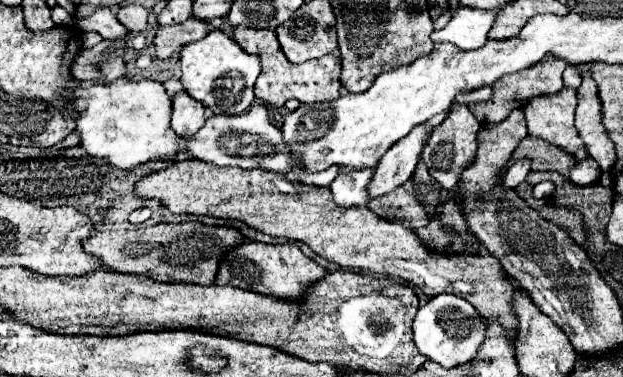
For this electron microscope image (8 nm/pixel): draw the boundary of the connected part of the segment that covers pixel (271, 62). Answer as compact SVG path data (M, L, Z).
M232 28L232 38L234 42L250 52L260 56L262 60L262 74L256 80L254 92L256 98L268 106L276 106L282 108L286 104L286 100L296 98L304 104L312 104L312 102L328 102L328 100L336 100L336 96L340 96L340 72L342 72L342 62L340 56L328 54L304 64L292 64L286 60L278 38L276 38L276 30L252 30L252 28Z

